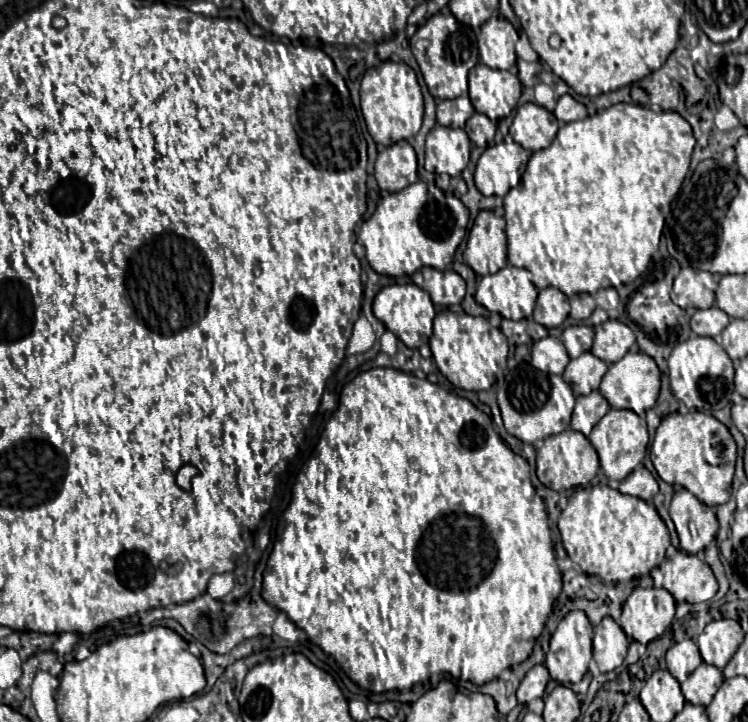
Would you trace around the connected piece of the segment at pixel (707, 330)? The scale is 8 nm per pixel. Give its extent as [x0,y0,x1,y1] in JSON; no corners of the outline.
[690,306,730,336]

